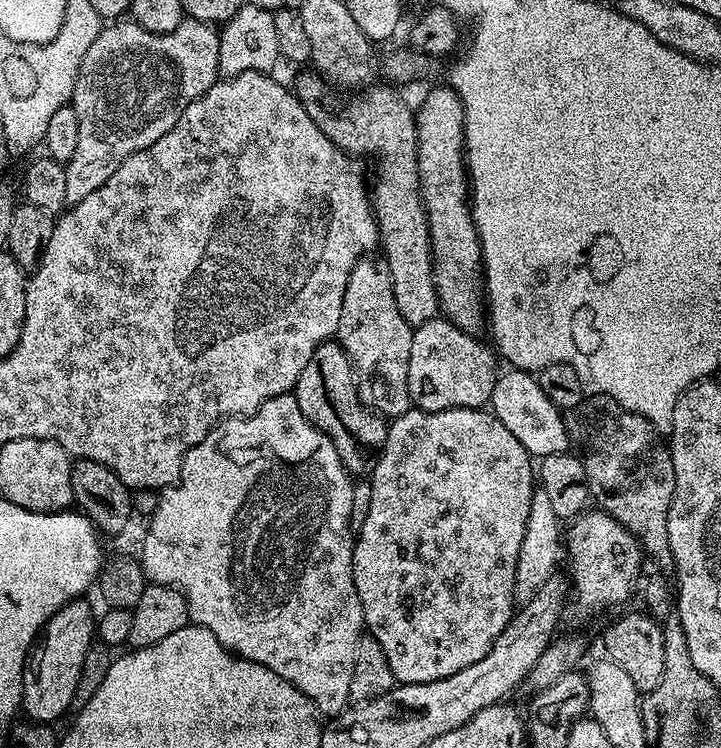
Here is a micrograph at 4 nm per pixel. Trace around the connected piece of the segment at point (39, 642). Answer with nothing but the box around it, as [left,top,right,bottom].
[22,598,98,725]

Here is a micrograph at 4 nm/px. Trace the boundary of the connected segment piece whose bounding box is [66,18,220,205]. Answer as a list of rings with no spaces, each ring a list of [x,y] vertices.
[[[185,18],[173,32],[151,32],[135,22],[112,22],[94,38],[94,46],[86,50],[70,101],[78,114],[78,150],[66,165],[66,198],[68,204],[82,202],[86,194],[94,194],[102,182],[122,166],[130,154],[148,148],[166,134],[182,118],[182,110],[190,106],[220,76],[218,66],[219,31],[201,20]]]

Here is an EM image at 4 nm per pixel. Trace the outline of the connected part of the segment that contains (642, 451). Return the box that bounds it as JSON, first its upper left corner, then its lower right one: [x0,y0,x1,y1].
[564,395,676,569]

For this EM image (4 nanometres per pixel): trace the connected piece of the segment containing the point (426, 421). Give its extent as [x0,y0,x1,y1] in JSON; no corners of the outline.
[352,408,538,684]

